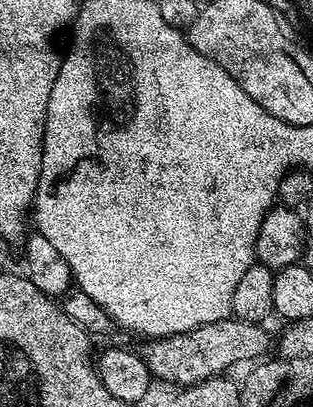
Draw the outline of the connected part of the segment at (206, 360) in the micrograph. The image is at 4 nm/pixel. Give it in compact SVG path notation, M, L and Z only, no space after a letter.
M230 317L214 323L204 323L187 333L142 342L139 353L149 366L149 372L152 373L154 380L170 379L175 385L174 388L184 389L208 379L224 376L228 372L225 371L228 367L233 367L244 359L257 361L268 356L275 339L274 336L269 336L267 328L268 326L260 323L248 323Z

